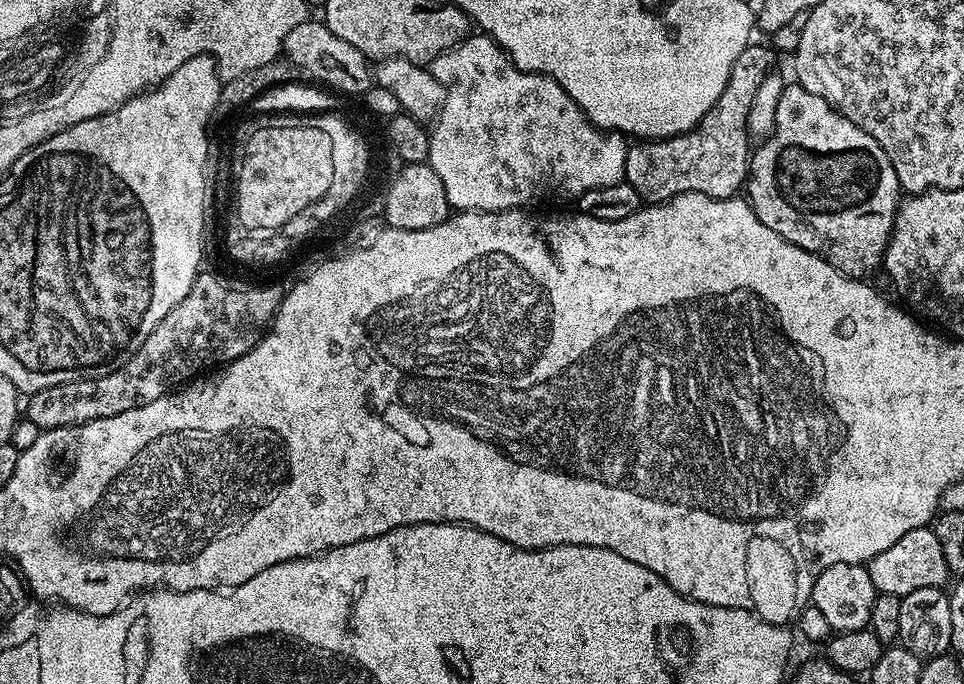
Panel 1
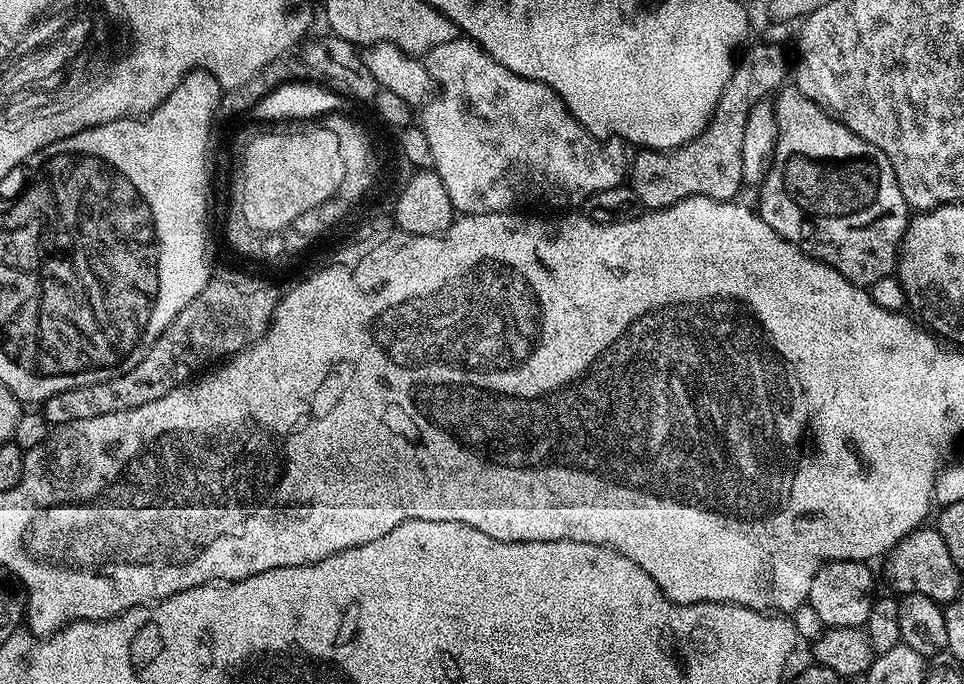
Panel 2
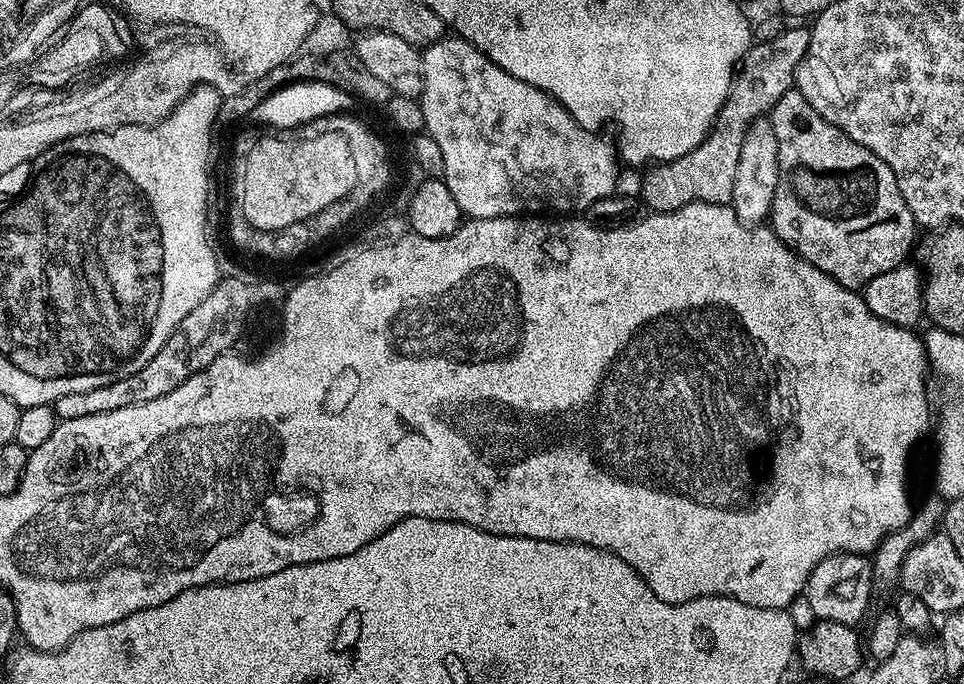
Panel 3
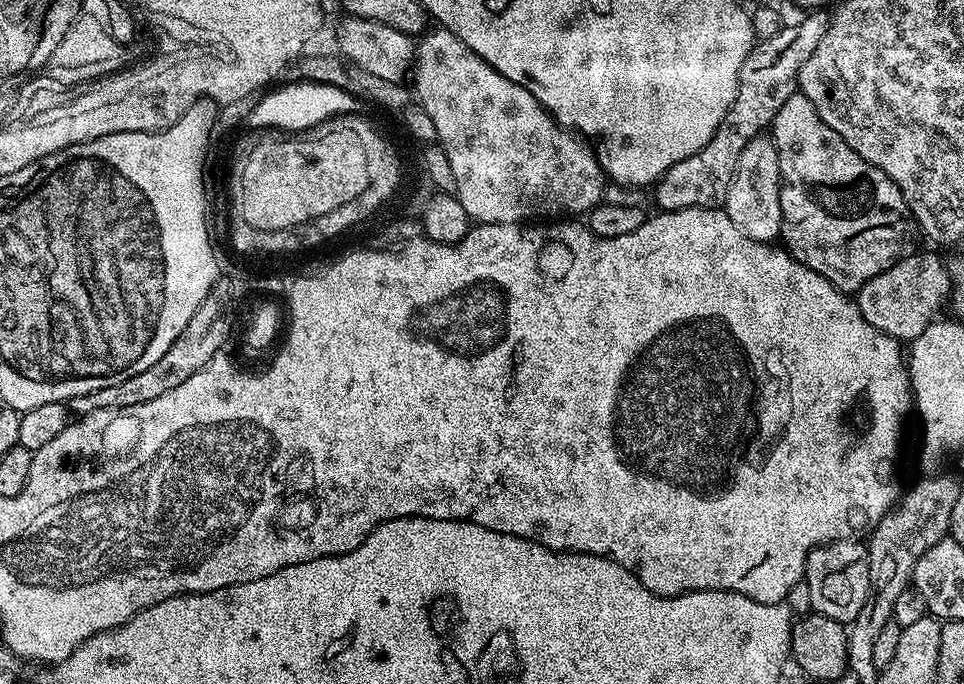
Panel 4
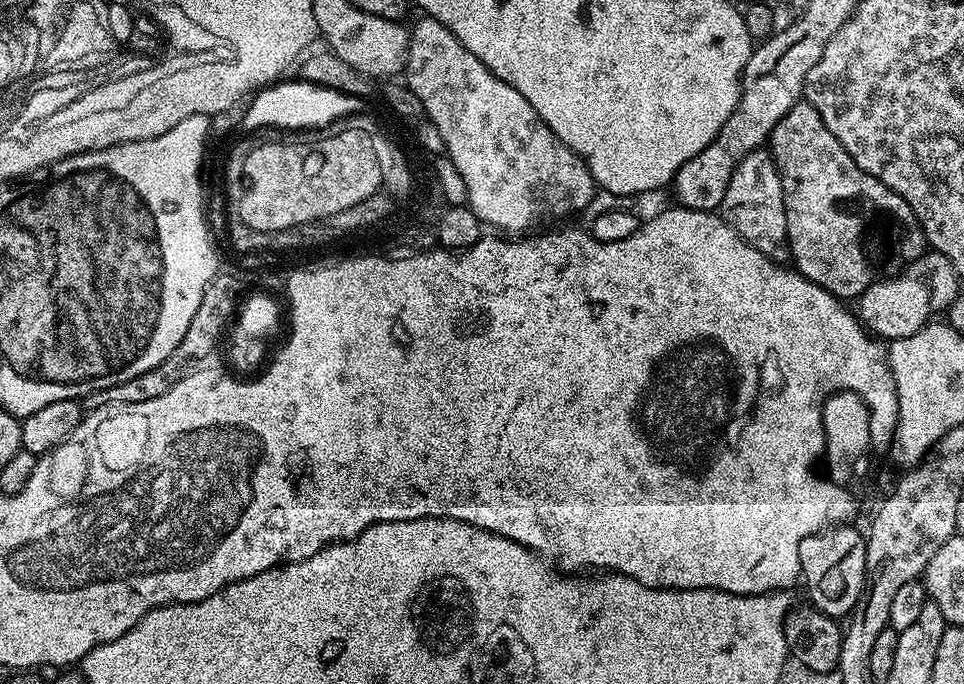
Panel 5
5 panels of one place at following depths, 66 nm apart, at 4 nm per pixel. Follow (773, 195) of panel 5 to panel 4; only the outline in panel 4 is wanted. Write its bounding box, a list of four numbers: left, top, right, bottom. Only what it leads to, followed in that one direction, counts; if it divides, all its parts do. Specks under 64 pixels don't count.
[722,134,782,244]

